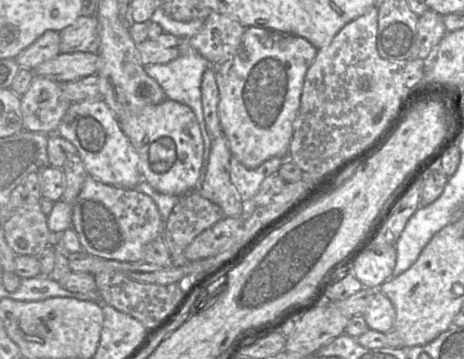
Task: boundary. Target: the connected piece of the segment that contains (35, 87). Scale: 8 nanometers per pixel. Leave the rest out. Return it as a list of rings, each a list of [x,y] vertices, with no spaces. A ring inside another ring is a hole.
[[[35,76],[28,90],[20,96],[23,129],[44,134],[55,133],[71,102],[64,96],[62,83],[55,80]]]

